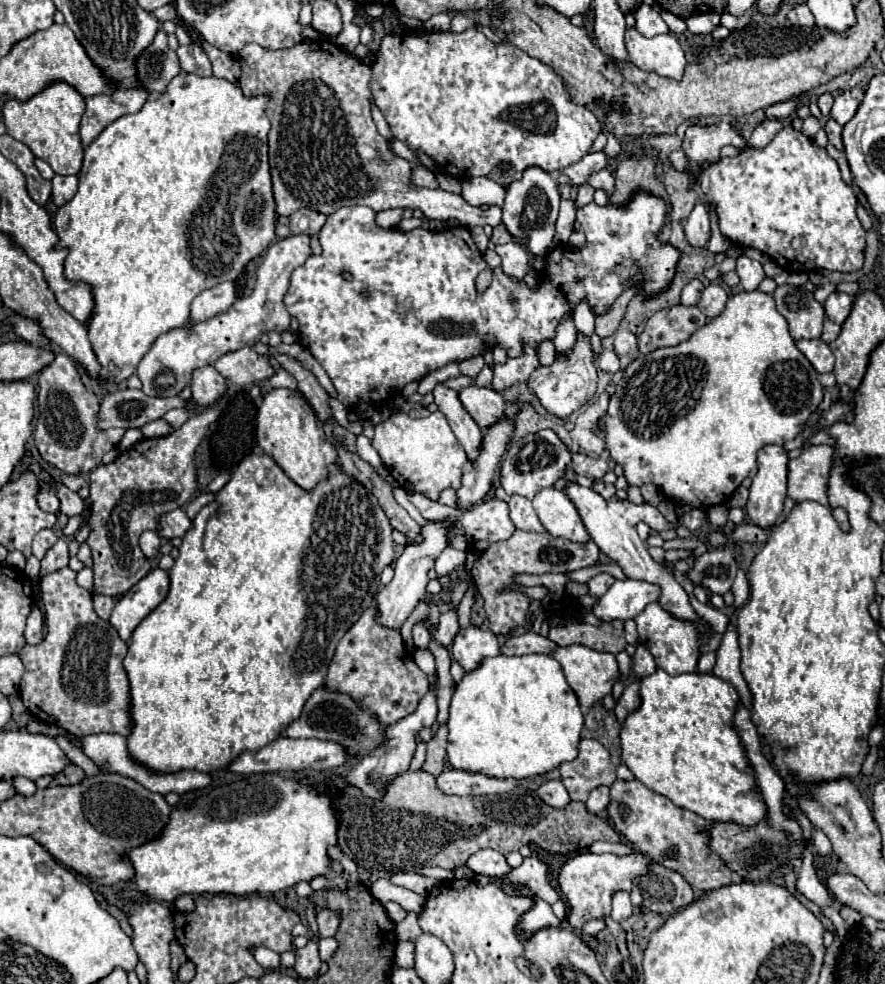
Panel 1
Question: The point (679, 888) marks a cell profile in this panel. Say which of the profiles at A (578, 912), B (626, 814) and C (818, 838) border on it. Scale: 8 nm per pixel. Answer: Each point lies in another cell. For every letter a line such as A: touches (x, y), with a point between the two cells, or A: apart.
A: touches (639, 875)
B: touches (673, 871)
C: apart

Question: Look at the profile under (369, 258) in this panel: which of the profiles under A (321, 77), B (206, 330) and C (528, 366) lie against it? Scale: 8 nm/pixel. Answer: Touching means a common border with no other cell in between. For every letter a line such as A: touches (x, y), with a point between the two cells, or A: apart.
A: touches (352, 205)
B: touches (288, 286)
C: touches (519, 356)

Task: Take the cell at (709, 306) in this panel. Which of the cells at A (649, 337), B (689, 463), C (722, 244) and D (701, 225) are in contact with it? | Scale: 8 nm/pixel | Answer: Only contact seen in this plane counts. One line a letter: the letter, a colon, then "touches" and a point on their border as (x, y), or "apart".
A: touches (703, 312)
B: touches (722, 309)
C: apart
D: apart

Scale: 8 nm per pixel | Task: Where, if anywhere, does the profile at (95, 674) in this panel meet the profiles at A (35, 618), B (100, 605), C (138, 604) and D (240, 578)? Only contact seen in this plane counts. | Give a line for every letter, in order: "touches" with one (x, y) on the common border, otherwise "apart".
A: touches (43, 627)
B: touches (95, 611)
C: touches (117, 632)
D: touches (129, 688)

